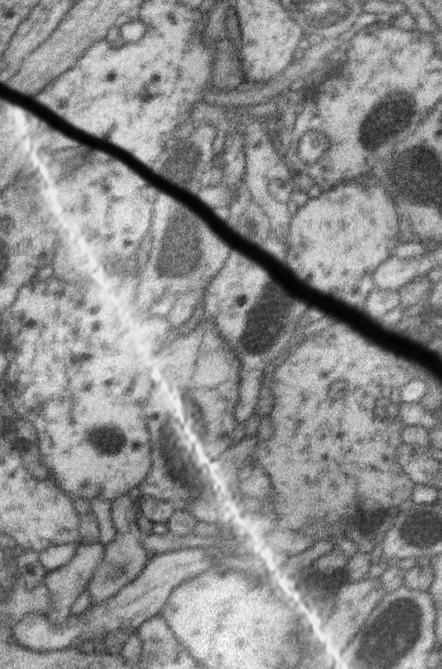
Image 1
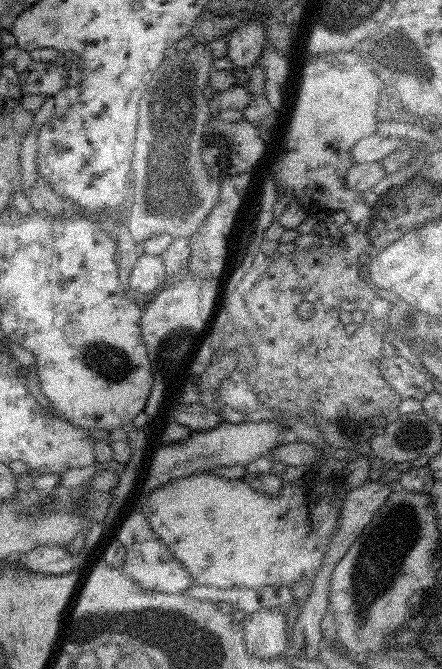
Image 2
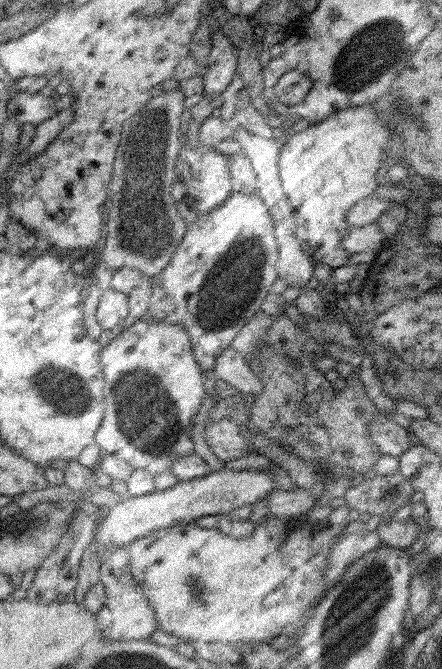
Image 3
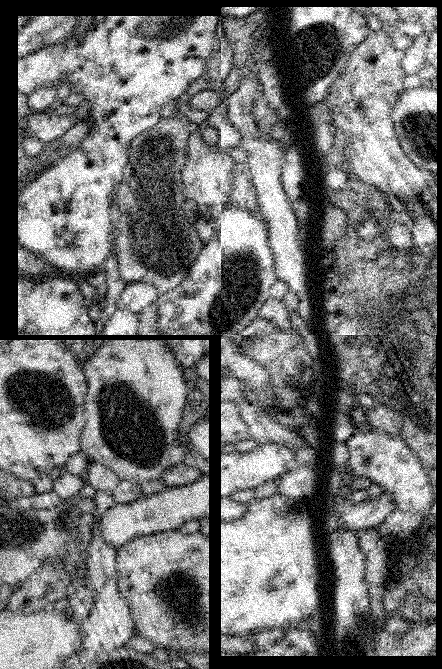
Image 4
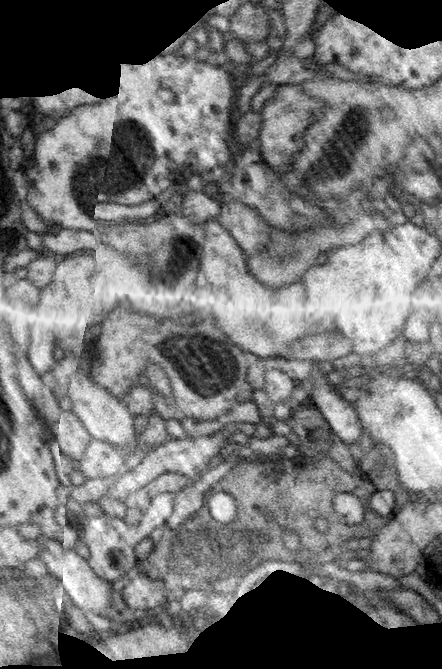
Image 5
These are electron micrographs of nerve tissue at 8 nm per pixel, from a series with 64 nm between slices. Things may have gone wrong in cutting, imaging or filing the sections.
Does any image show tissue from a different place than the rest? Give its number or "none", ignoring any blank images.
none

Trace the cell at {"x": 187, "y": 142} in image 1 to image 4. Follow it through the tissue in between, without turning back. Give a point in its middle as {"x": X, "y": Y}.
{"x": 157, "y": 245}

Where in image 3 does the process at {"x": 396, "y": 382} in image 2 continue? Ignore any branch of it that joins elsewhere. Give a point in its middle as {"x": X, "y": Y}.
{"x": 393, "y": 440}

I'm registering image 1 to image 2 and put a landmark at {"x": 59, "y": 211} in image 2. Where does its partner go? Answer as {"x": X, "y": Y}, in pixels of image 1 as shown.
{"x": 83, "y": 286}

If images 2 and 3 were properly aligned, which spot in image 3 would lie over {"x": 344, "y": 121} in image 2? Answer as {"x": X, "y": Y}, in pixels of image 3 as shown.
{"x": 350, "y": 180}

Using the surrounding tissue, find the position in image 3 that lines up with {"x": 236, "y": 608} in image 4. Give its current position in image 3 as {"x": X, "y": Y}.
{"x": 236, "y": 623}

